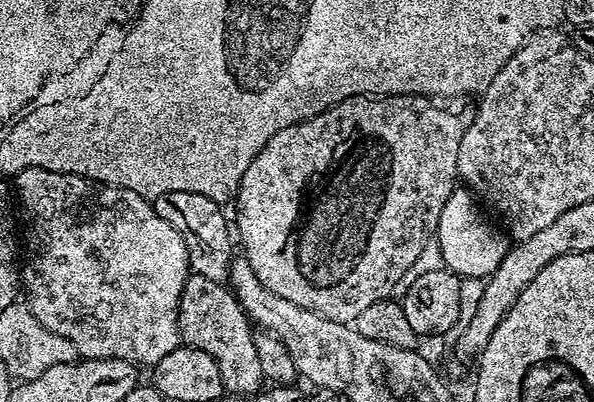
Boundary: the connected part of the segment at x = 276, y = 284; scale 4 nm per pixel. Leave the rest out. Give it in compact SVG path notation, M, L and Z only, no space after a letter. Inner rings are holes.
M356 94L346 98L335 106L329 106L324 112L306 118L303 122L292 124L264 144L264 148L248 164L248 172L238 185L236 203L238 202L238 226L236 222L236 238L242 241L244 257L252 264L252 272L268 288L268 292L276 292L284 300L292 300L292 304L300 304L300 308L308 308L328 320L352 324L360 312L365 312L372 304L391 297L398 290L398 281L408 268L420 257L424 244L428 244L438 233L440 212L444 212L444 203L448 196L459 185L458 157L460 156L460 140L464 140L464 132L468 125L467 115L453 114L445 110L445 105L436 104L433 97L425 94L387 94L371 96Z

